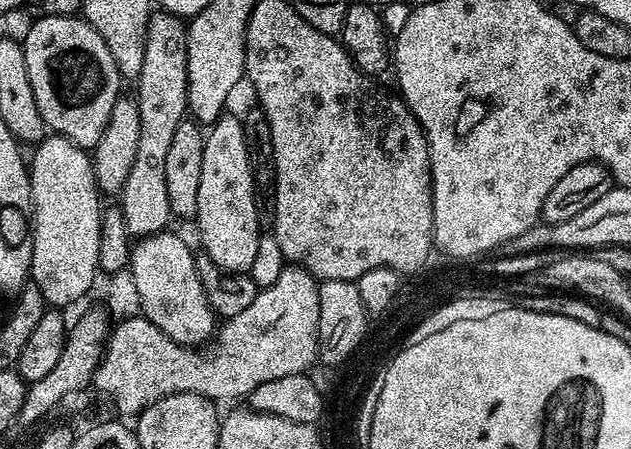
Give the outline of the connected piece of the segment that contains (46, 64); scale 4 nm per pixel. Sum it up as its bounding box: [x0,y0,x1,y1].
[21,16,120,148]

